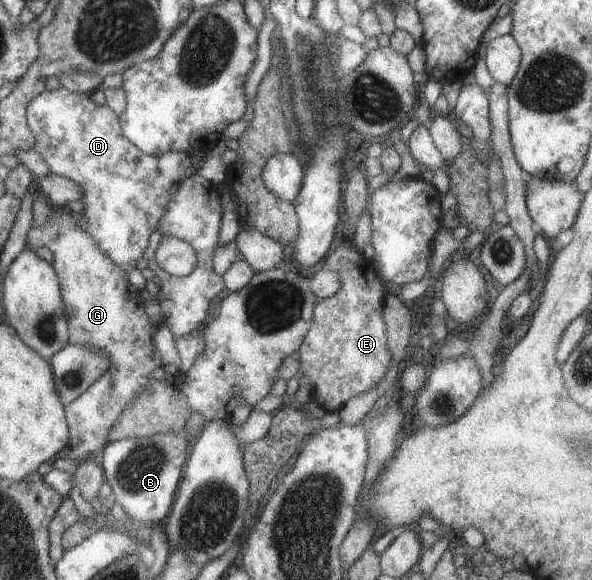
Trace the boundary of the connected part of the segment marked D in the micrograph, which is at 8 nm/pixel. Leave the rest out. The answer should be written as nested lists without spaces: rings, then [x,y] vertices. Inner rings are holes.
[[[65,86],[60,87],[58,90],[45,90],[42,94],[35,97],[28,107],[28,122],[36,137],[36,146],[34,149],[43,155],[51,171],[71,178],[75,183],[81,186],[83,193],[81,201],[84,203],[85,209],[78,218],[83,227],[89,232],[89,235],[93,237],[96,245],[101,248],[101,251],[107,255],[107,257],[113,260],[113,263],[121,266],[127,273],[129,273],[131,269],[135,269],[135,267],[137,267],[137,261],[139,261],[141,257],[144,257],[147,248],[150,246],[150,237],[160,228],[162,219],[166,215],[166,211],[174,195],[178,193],[182,183],[185,183],[187,179],[197,173],[195,165],[193,165],[193,159],[191,159],[192,155],[178,151],[166,151],[161,155],[147,154],[125,135],[122,119],[116,111],[113,111],[108,105],[99,105],[90,94],[78,94],[69,91]]]

